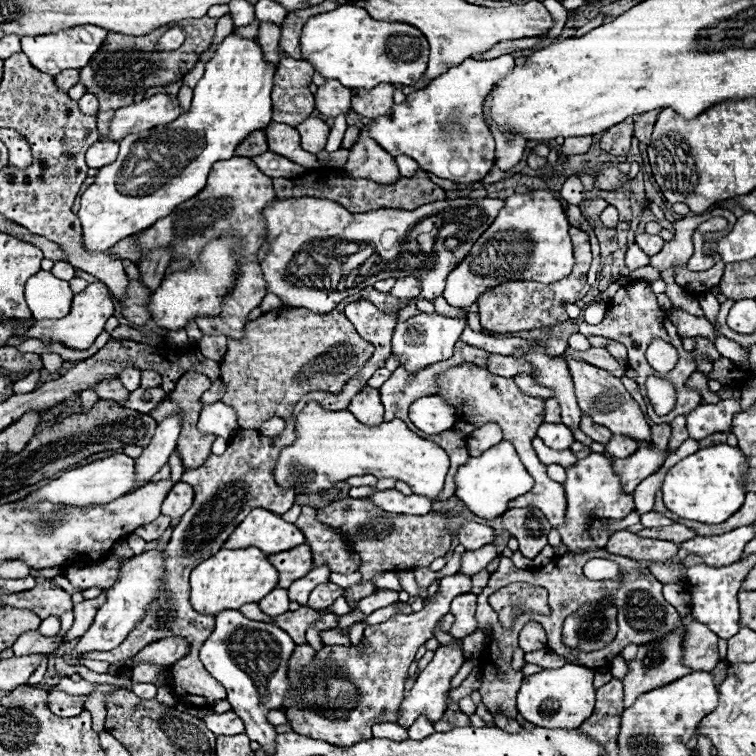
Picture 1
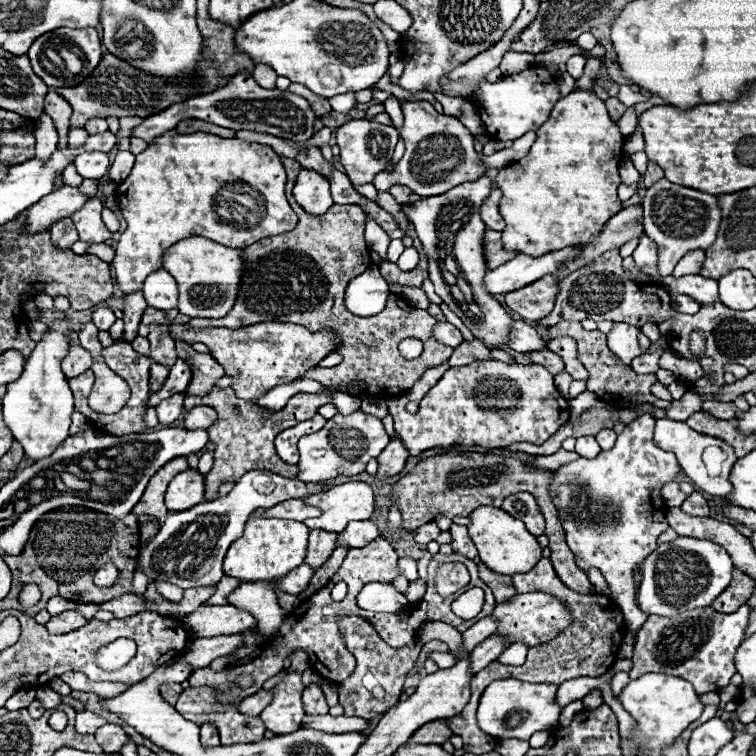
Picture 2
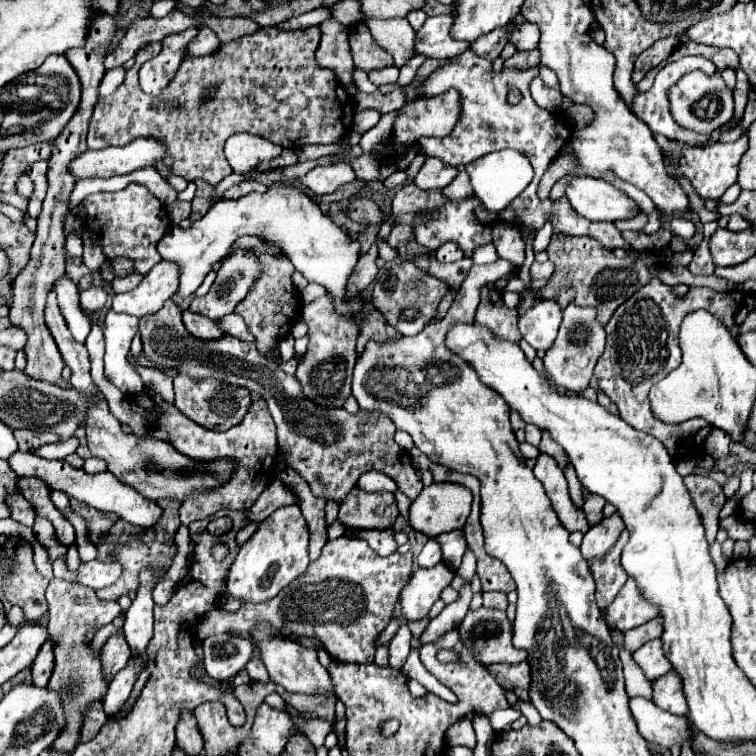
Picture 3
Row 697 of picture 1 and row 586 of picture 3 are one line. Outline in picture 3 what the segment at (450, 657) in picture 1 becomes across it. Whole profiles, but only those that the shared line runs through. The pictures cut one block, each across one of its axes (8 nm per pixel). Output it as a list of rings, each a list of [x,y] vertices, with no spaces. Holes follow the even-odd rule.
[[[438,562],[432,568],[418,568],[402,590],[402,610],[406,620],[414,622],[426,618],[432,604],[440,598],[452,578],[454,570],[444,562]]]

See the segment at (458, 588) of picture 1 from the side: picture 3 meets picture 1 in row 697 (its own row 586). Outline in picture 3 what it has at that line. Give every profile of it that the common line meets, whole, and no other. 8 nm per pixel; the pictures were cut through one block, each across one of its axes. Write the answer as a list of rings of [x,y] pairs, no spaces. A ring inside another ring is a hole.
[[[340,536],[326,542],[322,554],[312,562],[302,574],[278,594],[264,604],[242,606],[236,612],[212,610],[198,624],[198,638],[220,632],[244,632],[250,634],[258,624],[266,622],[276,630],[286,630],[300,638],[316,638],[322,642],[324,650],[336,662],[374,662],[376,640],[380,632],[388,626],[392,618],[394,604],[412,574],[412,552],[378,556],[370,550],[368,542],[356,536]]]

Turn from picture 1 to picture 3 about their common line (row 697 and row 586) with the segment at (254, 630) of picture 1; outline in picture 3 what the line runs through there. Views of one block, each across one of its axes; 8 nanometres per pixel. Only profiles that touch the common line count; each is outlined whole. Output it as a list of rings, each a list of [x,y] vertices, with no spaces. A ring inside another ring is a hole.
[[[282,506],[270,514],[260,528],[242,544],[230,574],[228,594],[244,602],[244,594],[278,594],[308,568],[308,530],[298,506]]]

